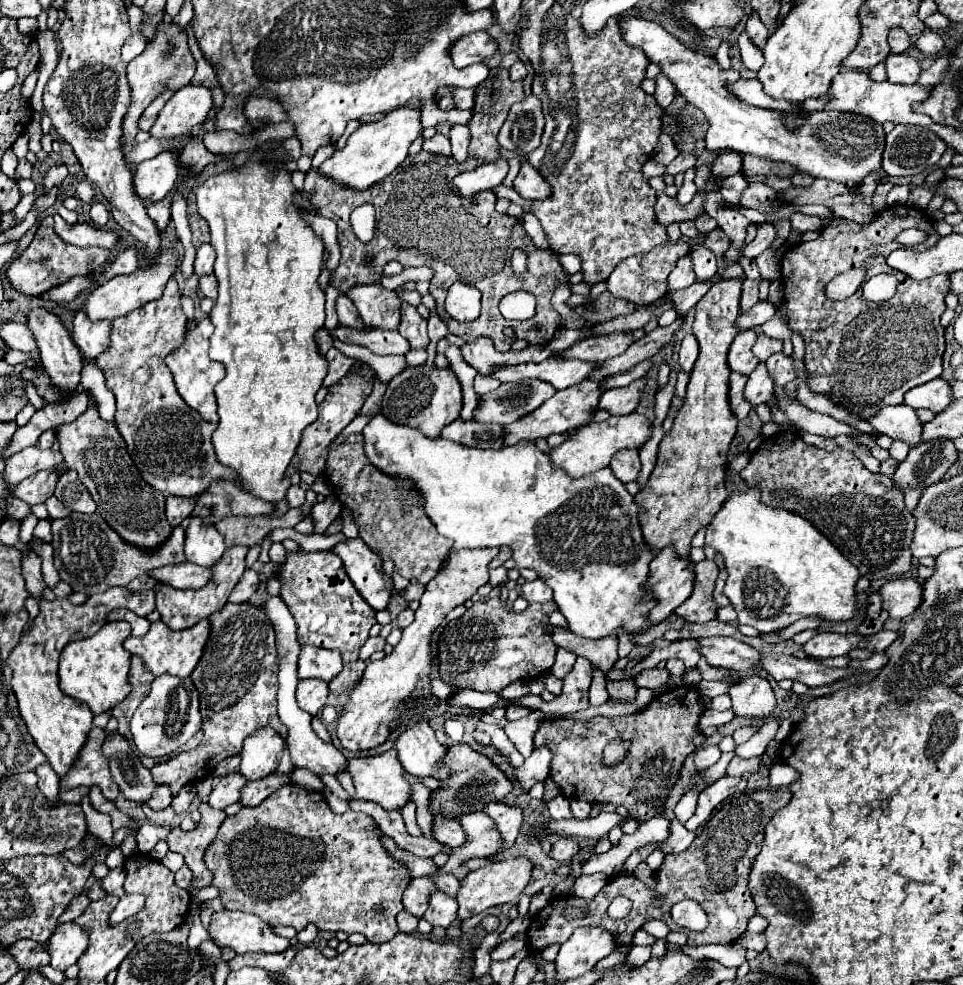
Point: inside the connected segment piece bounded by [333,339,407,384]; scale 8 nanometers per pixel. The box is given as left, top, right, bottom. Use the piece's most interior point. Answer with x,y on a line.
386,367

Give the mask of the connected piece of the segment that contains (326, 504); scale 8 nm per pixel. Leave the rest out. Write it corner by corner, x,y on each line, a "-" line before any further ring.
327,497
323,503
313,505
313,509
311,509
311,517
313,517
313,525
315,525
313,533
325,535
327,525
331,525
339,517
339,513
341,513
341,503
335,497

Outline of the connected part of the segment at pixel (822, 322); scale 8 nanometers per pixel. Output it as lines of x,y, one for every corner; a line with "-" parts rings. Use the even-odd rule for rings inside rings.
899,205
877,213
867,225
855,221
833,223
821,231
819,239
793,245
781,259
787,321
791,331
801,333
805,339
803,359
807,387
813,393
831,397
831,401
865,421
877,415
885,405
901,405
907,389
927,383
943,371
941,357
945,351
945,329
939,319
947,309
947,275
931,277
927,283
913,281
885,263
891,251
903,247
893,241
895,235
911,227
927,233
927,239
921,245
915,245
917,251
929,249
939,241
939,235
925,213
-
861,265
869,265
869,271
859,291
851,295
851,299
829,301
825,297
825,285
835,275
-
877,273
893,273
899,281
895,295
887,303
869,303
863,299
863,285

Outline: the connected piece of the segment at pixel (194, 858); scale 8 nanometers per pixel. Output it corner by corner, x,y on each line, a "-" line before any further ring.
207,803
199,805
199,813
201,823
193,831
181,831
175,827
165,839
169,851
177,851
185,857
185,865
193,873
193,889
201,889
213,881
213,873
207,869
203,855
225,819
225,813
221,809
211,809

